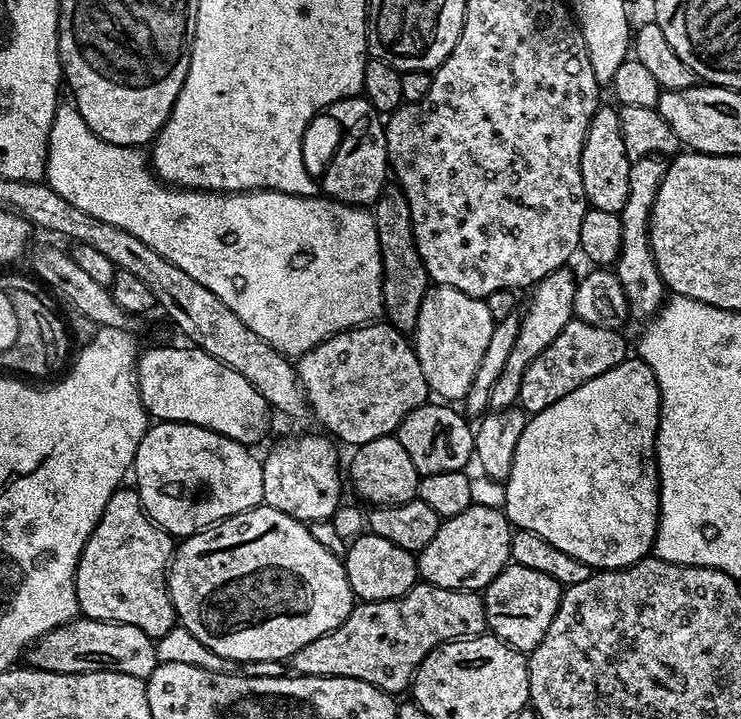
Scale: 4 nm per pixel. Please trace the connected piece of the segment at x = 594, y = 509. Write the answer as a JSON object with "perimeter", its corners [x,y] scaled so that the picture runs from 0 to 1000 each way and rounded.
{"perimeter":[[[843,498],[834,509],[818,515],[818,520],[807,520],[807,526],[785,531],[780,542],[769,542],[764,554],[753,554],[753,559],[737,565],[737,570],[717,574],[711,580],[704,606],[699,611],[688,659],[680,673],[683,698],[677,711],[686,719],[686,727],[700,737],[715,737],[726,743],[726,748],[737,748],[742,759],[753,759],[753,765],[769,771],[769,776],[780,776],[780,782],[791,782],[799,793],[849,790],[852,784],[860,784],[861,780],[870,777],[881,766],[891,725],[891,661],[885,652],[885,599],[889,591],[891,538],[880,510],[862,498]]]}

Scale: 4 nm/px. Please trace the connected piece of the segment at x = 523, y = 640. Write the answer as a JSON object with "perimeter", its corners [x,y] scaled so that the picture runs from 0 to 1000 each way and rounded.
{"perimeter":[[[687,782],[650,823],[659,861],[657,878],[682,890],[690,901],[717,910],[731,893],[731,887],[737,887],[742,865],[748,865],[757,822],[758,814],[742,804],[742,798],[731,798],[727,793],[715,793],[715,787]]]}

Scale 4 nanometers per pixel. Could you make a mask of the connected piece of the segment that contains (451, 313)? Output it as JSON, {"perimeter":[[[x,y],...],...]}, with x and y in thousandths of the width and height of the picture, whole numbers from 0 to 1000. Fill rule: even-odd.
{"perimeter":[[[579,399],[570,431],[564,431],[559,483],[578,538],[587,549],[588,545],[594,549],[590,552],[595,558],[625,558],[640,531],[640,520],[645,520],[650,492],[656,492],[656,481],[661,481],[661,465],[668,452],[657,416],[623,409],[623,403],[611,401]]]}

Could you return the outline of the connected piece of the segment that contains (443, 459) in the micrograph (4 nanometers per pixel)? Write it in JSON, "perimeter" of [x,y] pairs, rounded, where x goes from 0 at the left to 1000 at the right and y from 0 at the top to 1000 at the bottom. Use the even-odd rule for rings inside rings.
{"perimeter":[[[574,559],[564,563],[534,594],[532,602],[537,615],[543,615],[548,631],[553,631],[553,643],[565,654],[568,662],[580,659],[596,659],[598,656],[625,656],[637,645],[641,626],[641,609],[638,591],[632,591],[618,574],[614,566],[599,559]]]}

